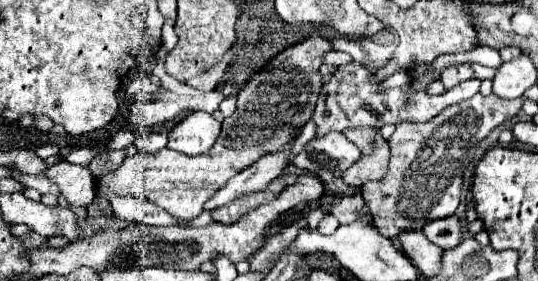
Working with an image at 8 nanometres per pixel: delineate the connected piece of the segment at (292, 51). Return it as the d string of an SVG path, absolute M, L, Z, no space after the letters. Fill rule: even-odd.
M308 36L302 42L288 46L240 90L236 112L224 120L222 134L212 150L198 156L186 156L170 148L162 148L156 154L138 152L136 156L126 158L118 170L98 180L98 196L104 196L102 190L108 188L118 196L132 194L136 198L146 198L182 220L196 218L202 214L204 202L226 186L232 174L248 168L264 154L280 150L280 146L292 138L292 130L296 130L300 122L310 120L322 86L318 68L322 56L330 50L330 42L322 36Z

